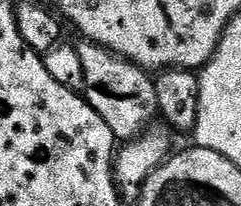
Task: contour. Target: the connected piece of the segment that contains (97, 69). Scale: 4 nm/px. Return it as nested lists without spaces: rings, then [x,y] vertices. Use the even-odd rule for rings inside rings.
[[[85,41],[77,44],[80,62],[84,64],[84,94],[92,109],[104,117],[108,129],[112,129],[115,140],[129,141],[142,134],[155,122],[158,115],[153,78],[142,68],[112,53]]]

